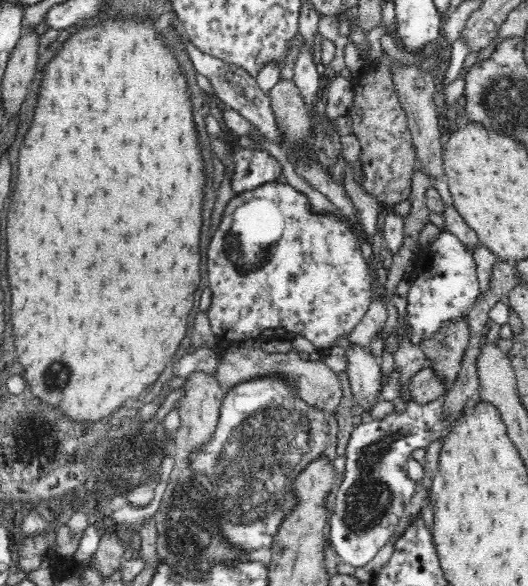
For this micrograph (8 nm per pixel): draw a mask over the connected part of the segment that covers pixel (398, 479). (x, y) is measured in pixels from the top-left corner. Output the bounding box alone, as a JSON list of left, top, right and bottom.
[330,398,456,568]

